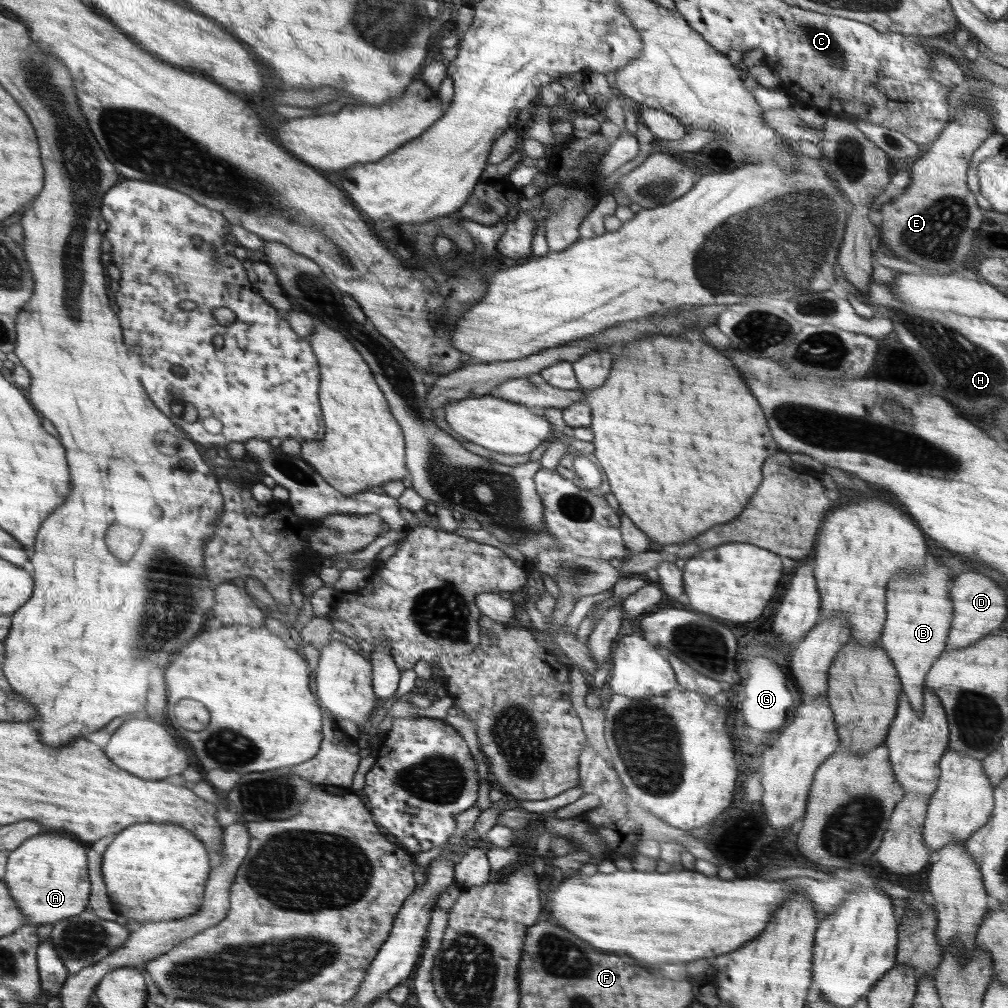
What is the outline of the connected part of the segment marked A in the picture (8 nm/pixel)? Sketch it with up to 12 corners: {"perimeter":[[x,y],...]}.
{"perimeter":[[32,836],[9,853],[1,880],[25,925],[88,906],[86,848]]}

